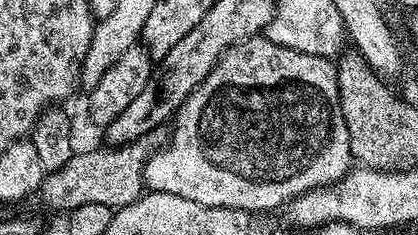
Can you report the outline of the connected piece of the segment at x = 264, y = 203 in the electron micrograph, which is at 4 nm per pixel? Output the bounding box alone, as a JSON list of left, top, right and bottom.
[144,36,354,212]

